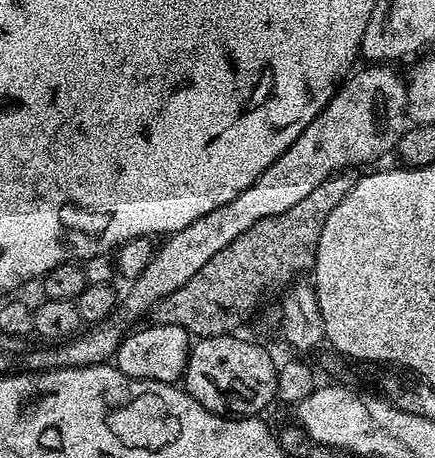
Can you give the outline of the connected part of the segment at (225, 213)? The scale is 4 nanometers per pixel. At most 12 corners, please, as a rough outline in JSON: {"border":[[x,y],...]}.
{"border":[[393,65],[351,73],[236,200],[155,249],[143,317],[264,216],[384,157],[408,125]]}

